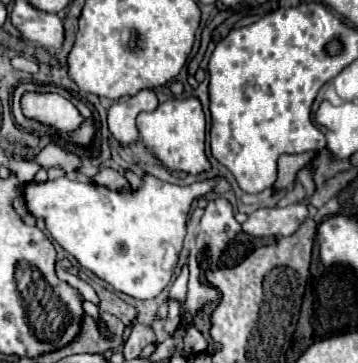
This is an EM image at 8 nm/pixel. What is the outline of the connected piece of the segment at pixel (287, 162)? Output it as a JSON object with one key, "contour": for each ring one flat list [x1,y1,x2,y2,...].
{"contour":[[313,152,293,154,293,156,291,154,281,154,279,160,277,160,277,182,275,182,275,188,291,190,297,170,301,170,309,162,311,156,313,156]]}

